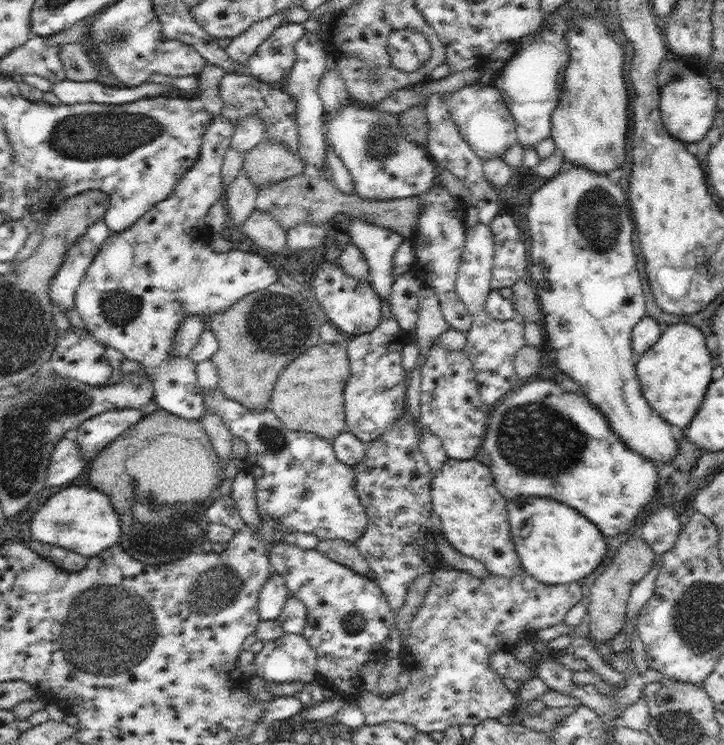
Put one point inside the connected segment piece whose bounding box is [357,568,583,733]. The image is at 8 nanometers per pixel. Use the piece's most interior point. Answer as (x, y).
(463, 620)

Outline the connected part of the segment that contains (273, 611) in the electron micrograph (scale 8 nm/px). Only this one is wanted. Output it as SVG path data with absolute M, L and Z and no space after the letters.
M272 570L272 575L269 575L268 580L259 592L259 618L264 620L277 619L289 595L289 590L286 586L286 577L278 573L278 571Z

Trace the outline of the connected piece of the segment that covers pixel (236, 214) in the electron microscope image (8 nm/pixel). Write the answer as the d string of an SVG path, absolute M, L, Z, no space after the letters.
M242 169L236 179L228 185L226 202L230 224L242 226L248 215L257 208L258 188Z

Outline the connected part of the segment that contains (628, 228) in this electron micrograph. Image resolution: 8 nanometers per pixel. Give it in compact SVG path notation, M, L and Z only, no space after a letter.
M572 165L570 170L554 175L544 185L540 186L536 192L532 193L528 213L526 214L531 244L529 253L532 259L532 264L527 267L527 277L534 285L535 292L540 300L543 315L541 322L544 326L545 340L553 348L560 370L564 374L570 374L572 379L582 386L588 399L608 417L612 429L620 436L622 442L630 449L640 453L640 455L648 457L648 459L659 463L672 462L672 458L676 457L676 450L678 450L679 445L673 438L669 422L656 413L656 410L653 410L648 405L646 398L643 396L636 373L638 358L634 356L634 351L632 350L631 334L633 328L644 318L648 308L646 307L644 293L642 293L642 278L640 278L640 273L636 270L636 256L634 256L634 250L632 250L632 230L634 230L634 226L632 226L632 218L630 218L630 206L628 206L628 202L624 198L624 192L620 190L620 184L612 182L606 172L593 172L592 170Z

